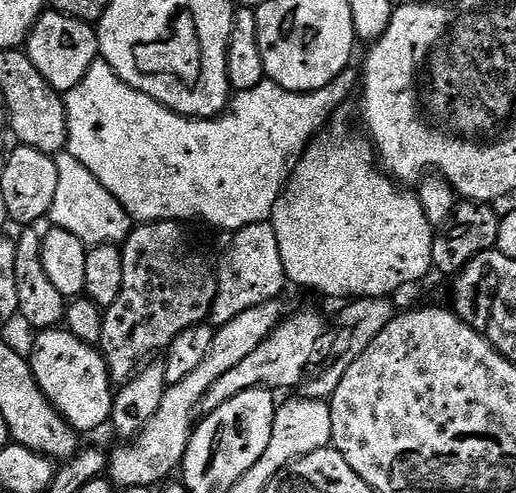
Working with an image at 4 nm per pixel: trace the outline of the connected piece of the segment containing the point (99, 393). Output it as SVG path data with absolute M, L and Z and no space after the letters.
M52 327L50 331L38 331L35 338L37 340L33 343L33 355L28 356L29 365L33 369L33 376L39 389L48 397L51 405L55 405L57 412L79 433L97 431L101 426L106 426L113 408L115 384L113 378L109 376L105 358L102 357L100 350L79 341L79 337L61 327Z

